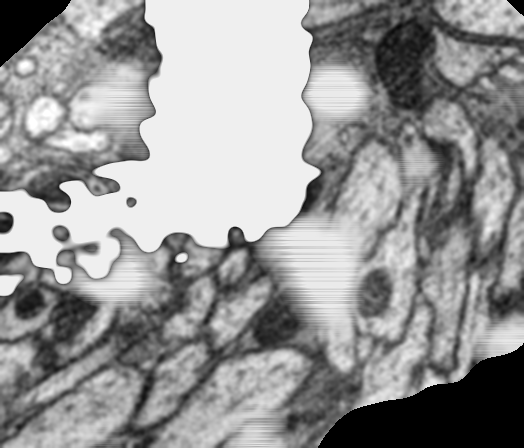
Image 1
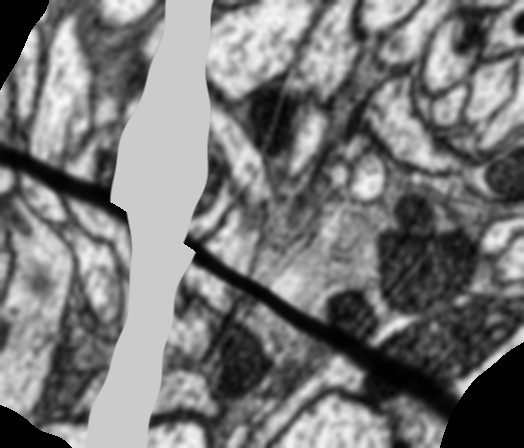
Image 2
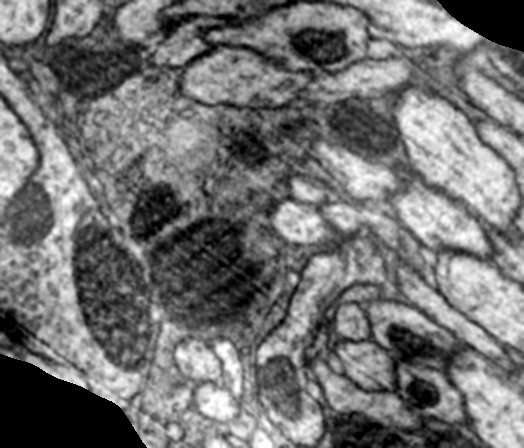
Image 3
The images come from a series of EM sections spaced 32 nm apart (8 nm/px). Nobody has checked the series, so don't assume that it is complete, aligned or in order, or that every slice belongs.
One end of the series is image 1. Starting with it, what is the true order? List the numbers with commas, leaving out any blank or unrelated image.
1, 3, 2

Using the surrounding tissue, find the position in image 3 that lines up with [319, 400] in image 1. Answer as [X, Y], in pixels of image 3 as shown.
[451, 83]

